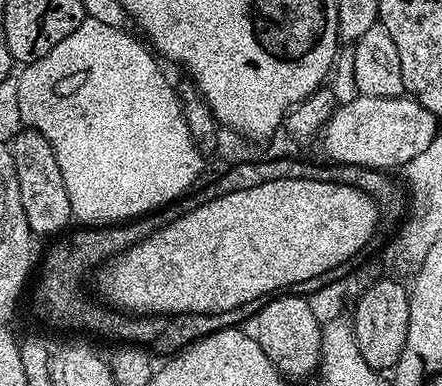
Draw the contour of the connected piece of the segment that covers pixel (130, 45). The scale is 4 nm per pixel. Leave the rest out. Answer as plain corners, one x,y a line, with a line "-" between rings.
86,17
83,23
79,23
79,27
75,27
75,31
71,31
71,35
67,35
67,39
55,43
55,47
51,47
47,55
28,62
22,68
25,70
17,77
19,115
28,128
39,131
45,136
47,143
51,143
55,151
55,159
59,159
59,171
63,171
63,183
67,187
71,211
78,222
124,223
142,215
152,214
158,207
173,203
180,193
187,192
192,187
193,180
201,173
203,154
197,149
187,129
187,122
180,111
179,99
176,97
174,82
165,78
164,71
157,66
158,58
144,44
142,45
129,34
129,31
107,27
107,23
99,23
99,19

